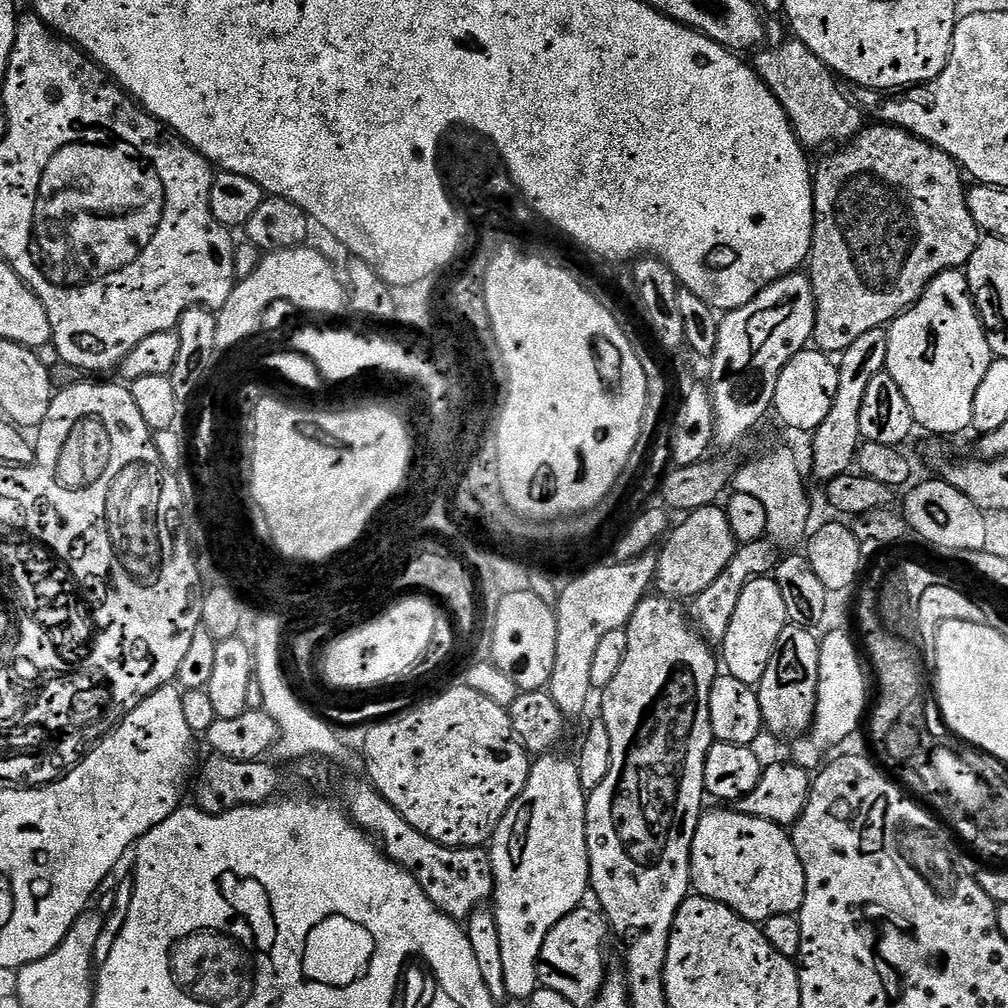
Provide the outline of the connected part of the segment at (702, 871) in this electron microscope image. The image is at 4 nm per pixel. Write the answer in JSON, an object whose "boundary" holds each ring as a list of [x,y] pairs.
{"boundary":[[[708,810],[700,817],[700,825],[693,836],[689,873],[691,887],[697,895],[724,903],[736,915],[757,924],[778,915],[798,914],[805,900],[806,878],[792,835],[785,827],[768,819],[749,816],[742,810]]]}

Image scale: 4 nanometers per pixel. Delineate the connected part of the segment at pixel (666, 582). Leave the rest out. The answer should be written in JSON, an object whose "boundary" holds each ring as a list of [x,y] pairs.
{"boundary":[[[720,506],[699,508],[687,513],[680,525],[673,527],[663,541],[664,549],[659,550],[655,561],[654,588],[661,596],[668,596],[679,602],[691,601],[700,596],[722,570],[734,558],[738,547],[737,540],[731,532],[725,509]]]}

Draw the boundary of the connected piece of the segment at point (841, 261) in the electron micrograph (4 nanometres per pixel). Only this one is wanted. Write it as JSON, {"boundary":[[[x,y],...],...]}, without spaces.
{"boundary":[[[895,126],[872,127],[876,128],[865,127],[855,140],[845,143],[839,150],[833,151],[836,152],[833,156],[826,157],[820,165],[815,165],[814,168],[812,197],[816,207],[816,225],[812,231],[810,254],[818,254],[818,260],[822,260],[822,266],[836,266],[838,296],[842,296],[842,306],[848,306],[848,310],[850,310],[850,320],[822,318],[822,314],[816,314],[816,325],[812,331],[814,344],[819,351],[825,354],[843,354],[850,345],[858,342],[858,338],[862,338],[862,334],[870,334],[870,330],[884,328],[891,324],[897,316],[908,311],[920,299],[928,283],[938,274],[963,269],[982,239],[982,230],[970,214],[966,183],[964,184],[965,177],[962,175],[960,165],[940,148],[935,148],[932,144],[918,139],[911,132],[904,131],[903,128]]]}

